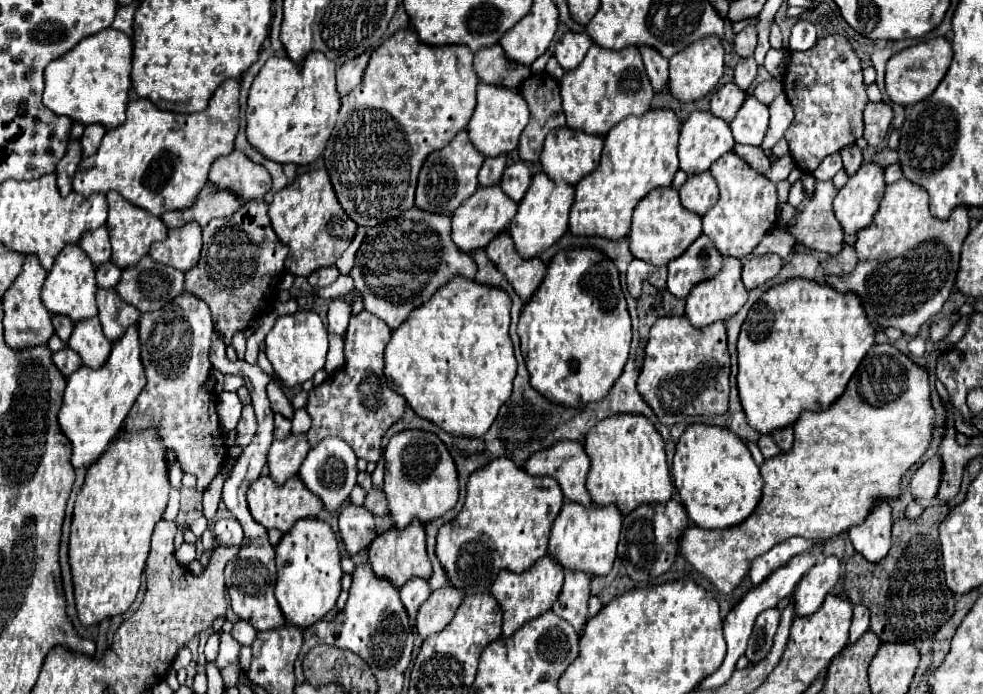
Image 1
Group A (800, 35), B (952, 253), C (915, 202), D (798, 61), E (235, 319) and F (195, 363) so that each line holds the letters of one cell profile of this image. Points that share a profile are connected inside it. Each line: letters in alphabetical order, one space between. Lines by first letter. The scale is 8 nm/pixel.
A
B C
D
E
F

